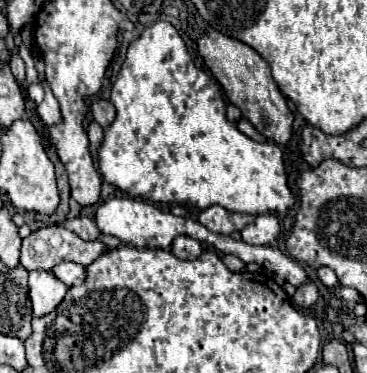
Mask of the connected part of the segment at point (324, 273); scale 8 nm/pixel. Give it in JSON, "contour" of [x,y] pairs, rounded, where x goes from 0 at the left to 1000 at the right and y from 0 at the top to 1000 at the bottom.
{"contour":[[[872,716],[866,721],[866,748],[888,764],[888,769],[916,769],[921,764],[921,743],[899,716]]]}

